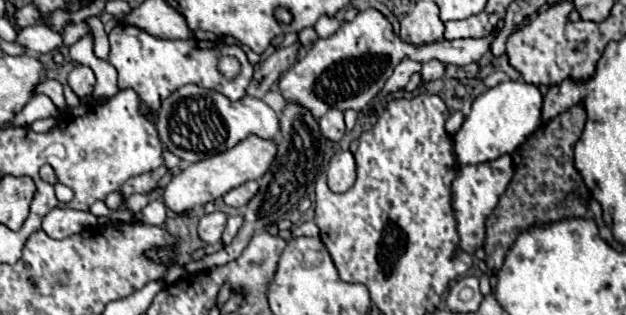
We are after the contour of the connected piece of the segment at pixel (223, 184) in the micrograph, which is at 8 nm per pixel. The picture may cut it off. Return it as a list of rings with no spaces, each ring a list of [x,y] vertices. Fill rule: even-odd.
[[[248,136],[246,140],[238,142],[232,150],[214,154],[206,160],[194,162],[188,168],[184,168],[180,174],[176,174],[170,184],[164,188],[164,204],[176,214],[182,214],[194,206],[204,206],[208,202],[214,202],[216,198],[224,196],[228,190],[238,188],[240,184],[248,180],[258,180],[266,174],[272,158],[276,156],[276,144],[270,140],[262,140],[258,136]]]

